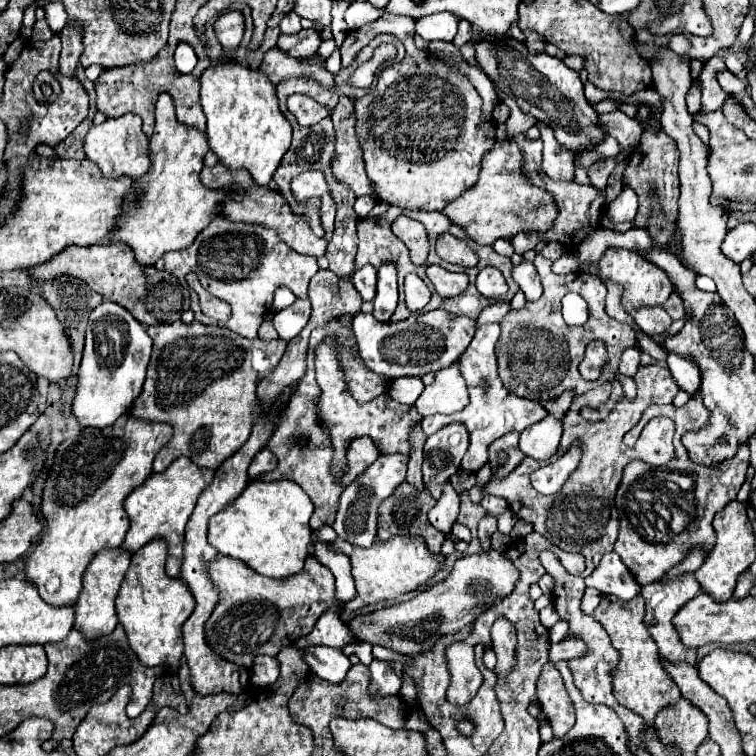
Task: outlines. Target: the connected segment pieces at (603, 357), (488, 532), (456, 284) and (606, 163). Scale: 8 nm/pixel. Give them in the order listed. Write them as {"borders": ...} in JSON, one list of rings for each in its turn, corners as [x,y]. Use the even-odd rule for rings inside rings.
{"borders":[[[[593,341],[587,345],[587,351],[585,351],[585,357],[579,365],[579,373],[583,379],[587,381],[595,381],[599,379],[605,363],[609,361],[607,357],[607,349],[605,349],[605,343],[603,341]]],[[[485,515],[485,517],[481,519],[481,523],[479,523],[479,541],[481,541],[481,547],[483,547],[483,549],[489,549],[489,547],[485,547],[485,541],[489,543],[489,537],[491,537],[495,531],[497,531],[497,519],[491,517],[491,515]]],[[[429,265],[427,277],[441,297],[455,297],[455,295],[463,293],[469,285],[469,277],[465,272],[445,271],[439,265]]],[[[607,157],[597,160],[588,170],[588,175],[592,184],[603,189],[607,186],[608,178],[616,166],[616,157]]]]}

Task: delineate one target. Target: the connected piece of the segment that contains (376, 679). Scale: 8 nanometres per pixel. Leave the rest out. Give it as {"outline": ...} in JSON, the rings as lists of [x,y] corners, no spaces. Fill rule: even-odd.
{"outline":[[[373,659],[369,665],[371,671],[371,685],[369,685],[369,695],[381,695],[381,697],[389,697],[389,695],[397,695],[401,691],[401,677],[393,673],[393,669],[389,667],[389,663],[385,661],[377,661]]]}

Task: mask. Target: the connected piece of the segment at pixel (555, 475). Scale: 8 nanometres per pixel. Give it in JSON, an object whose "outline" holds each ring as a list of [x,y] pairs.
{"outline":[[[575,441],[573,447],[563,455],[559,457],[557,461],[553,461],[551,465],[545,465],[537,471],[531,473],[531,485],[543,493],[543,495],[553,495],[561,489],[561,485],[567,481],[569,473],[577,467],[579,459],[581,459],[581,449],[579,443]]]}

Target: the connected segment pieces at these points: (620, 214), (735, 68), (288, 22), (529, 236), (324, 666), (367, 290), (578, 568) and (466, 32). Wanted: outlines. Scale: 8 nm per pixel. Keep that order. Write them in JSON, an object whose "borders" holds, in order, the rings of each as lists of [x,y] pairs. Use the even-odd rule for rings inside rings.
{"borders":[[[[625,185],[621,195],[609,205],[607,215],[613,223],[623,223],[623,221],[633,221],[635,213],[637,213],[637,195],[633,193],[633,189]]],[[[721,49],[719,51],[719,55],[723,55],[725,57],[725,65],[727,65],[727,69],[729,69],[729,73],[733,73],[735,77],[745,69],[745,63],[737,57],[737,55],[733,55],[733,53],[729,53],[727,49]]],[[[291,11],[291,13],[287,13],[283,19],[281,19],[281,33],[285,33],[285,35],[295,35],[295,33],[299,33],[301,31],[301,23],[299,23],[301,19],[299,19],[299,15],[295,13],[295,11]]],[[[519,233],[517,237],[511,239],[511,245],[513,245],[515,253],[523,255],[525,251],[535,249],[535,245],[541,241],[541,237],[543,237],[543,235],[539,235],[539,233]]],[[[309,645],[303,649],[303,661],[307,661],[309,673],[329,681],[339,683],[345,679],[351,663],[349,657],[343,655],[341,649],[333,649],[327,645]]],[[[365,265],[357,269],[351,281],[363,301],[373,301],[373,295],[375,295],[375,267],[373,265]]],[[[553,545],[555,549],[551,549],[557,555],[564,568],[572,575],[581,575],[585,571],[585,557],[581,553],[572,553],[559,549],[557,545]]],[[[461,19],[461,23],[459,23],[459,31],[457,31],[457,37],[455,37],[455,45],[457,47],[461,47],[461,45],[465,45],[465,43],[469,43],[471,41],[471,37],[473,37],[473,31],[471,31],[471,25],[467,23],[467,21],[463,21]]]]}

